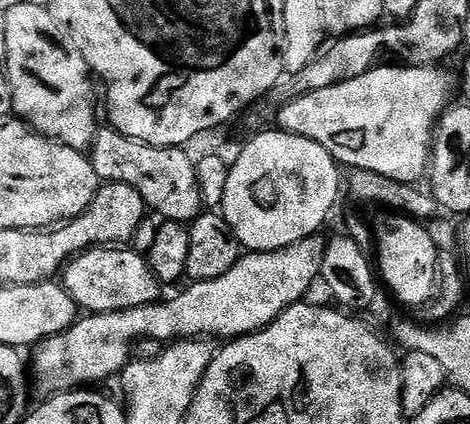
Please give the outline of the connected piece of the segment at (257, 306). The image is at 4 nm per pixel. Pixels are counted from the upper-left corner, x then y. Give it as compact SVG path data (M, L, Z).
M316 234L305 238L301 242L293 242L293 246L285 246L281 250L273 250L272 252L247 252L240 255L238 262L233 266L233 270L228 270L225 274L221 274L221 278L213 278L212 280L197 280L188 283L187 289L184 290L180 296L175 296L172 300L166 298L160 299L153 304L146 304L145 306L137 306L129 310L121 310L120 312L96 312L94 314L87 314L82 317L75 325L67 332L62 332L56 336L48 336L46 340L42 340L34 349L35 357L30 357L29 360L29 376L33 381L33 388L40 392L40 397L50 398L58 396L61 392L70 392L72 390L82 389L84 386L95 386L98 380L107 380L111 375L122 373L123 369L127 367L129 361L133 356L133 345L146 338L149 340L161 340L164 342L171 342L177 340L190 340L192 338L212 338L211 336L227 336L223 338L238 338L247 336L251 332L259 332L267 324L271 324L277 317L282 314L287 308L293 307L294 304L300 303L304 299L303 296L311 287L314 286L315 280L320 279L323 270L323 255L327 252L327 240L322 235Z

